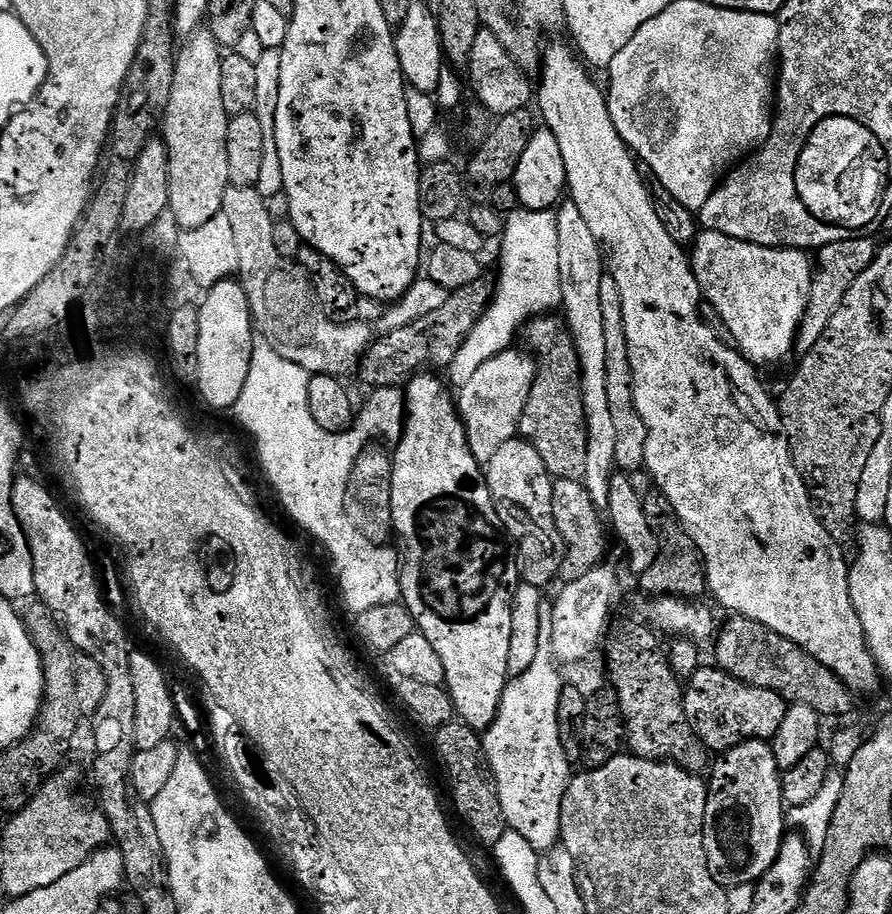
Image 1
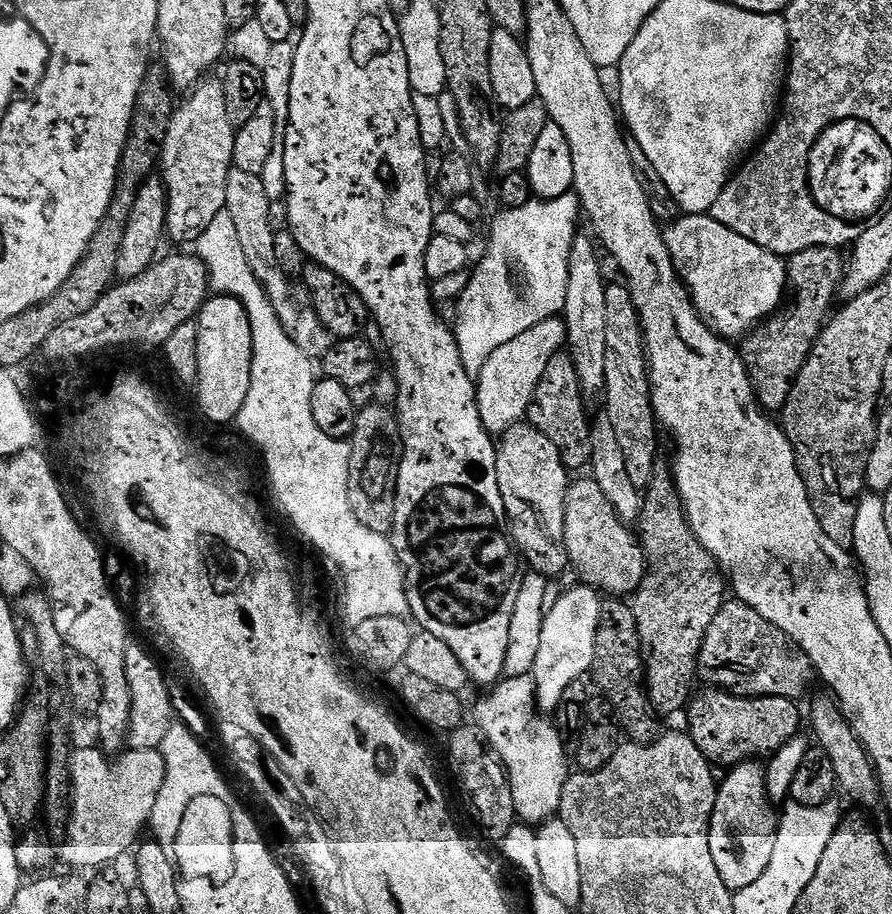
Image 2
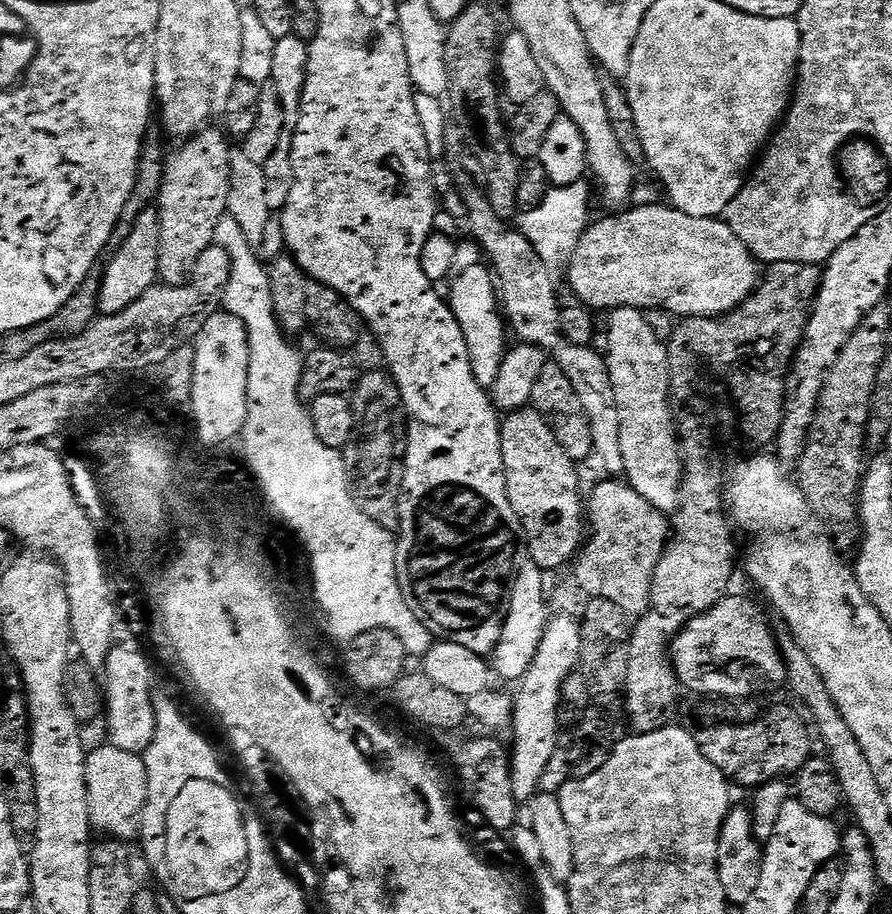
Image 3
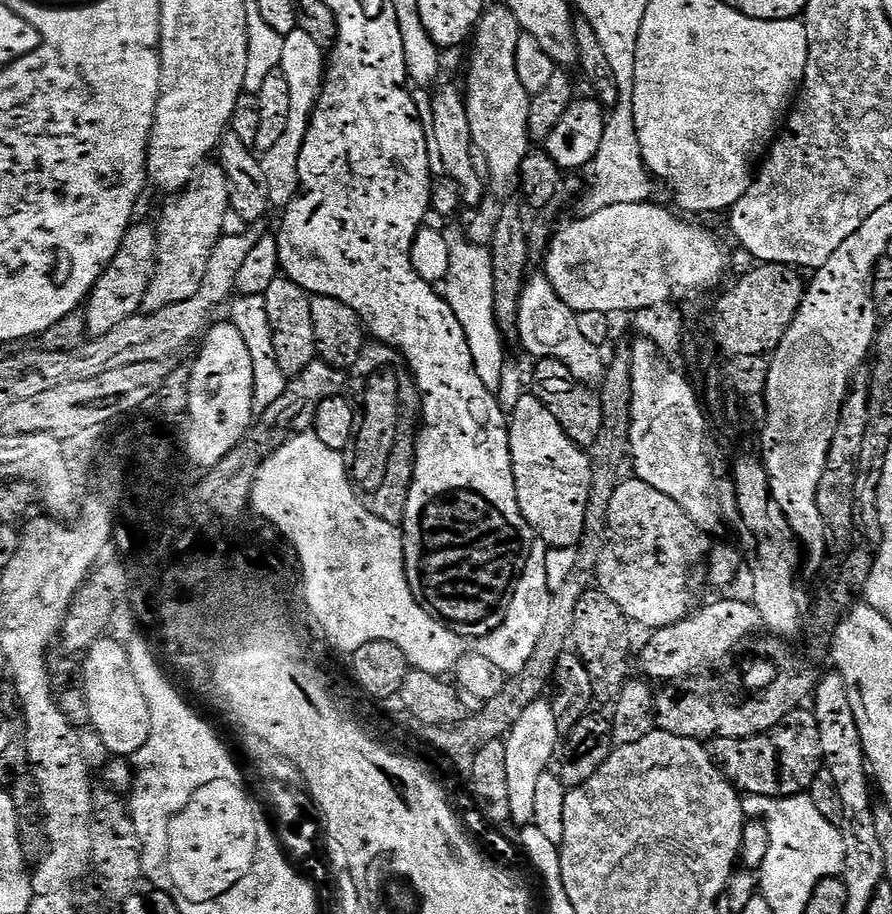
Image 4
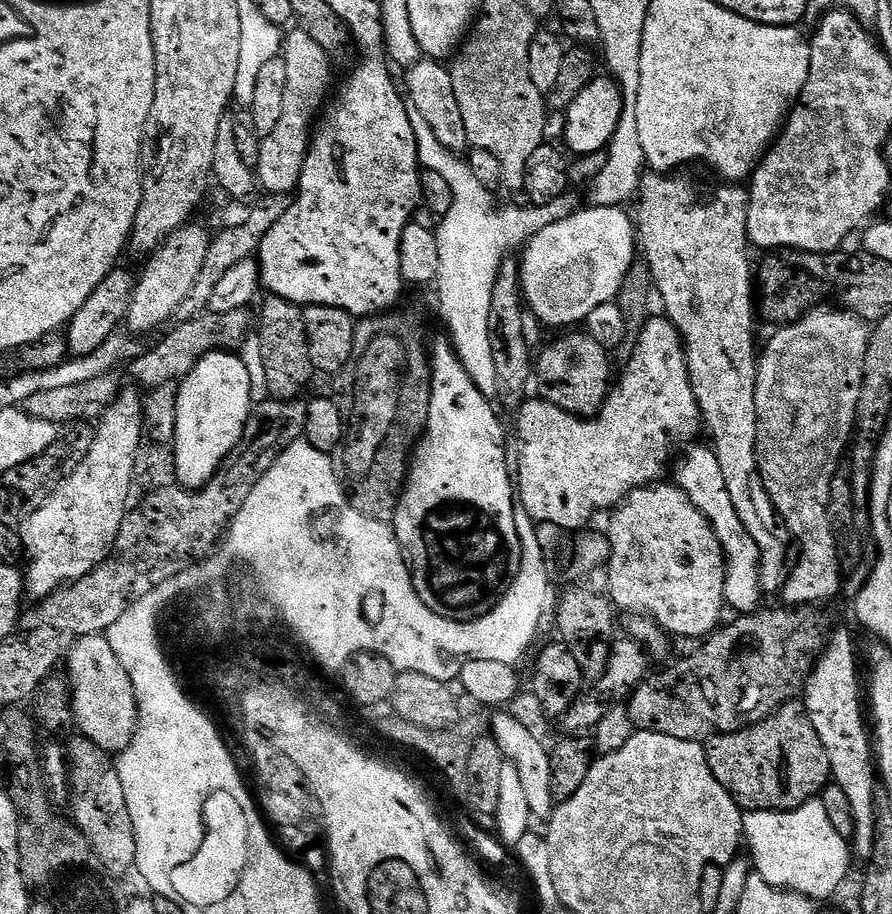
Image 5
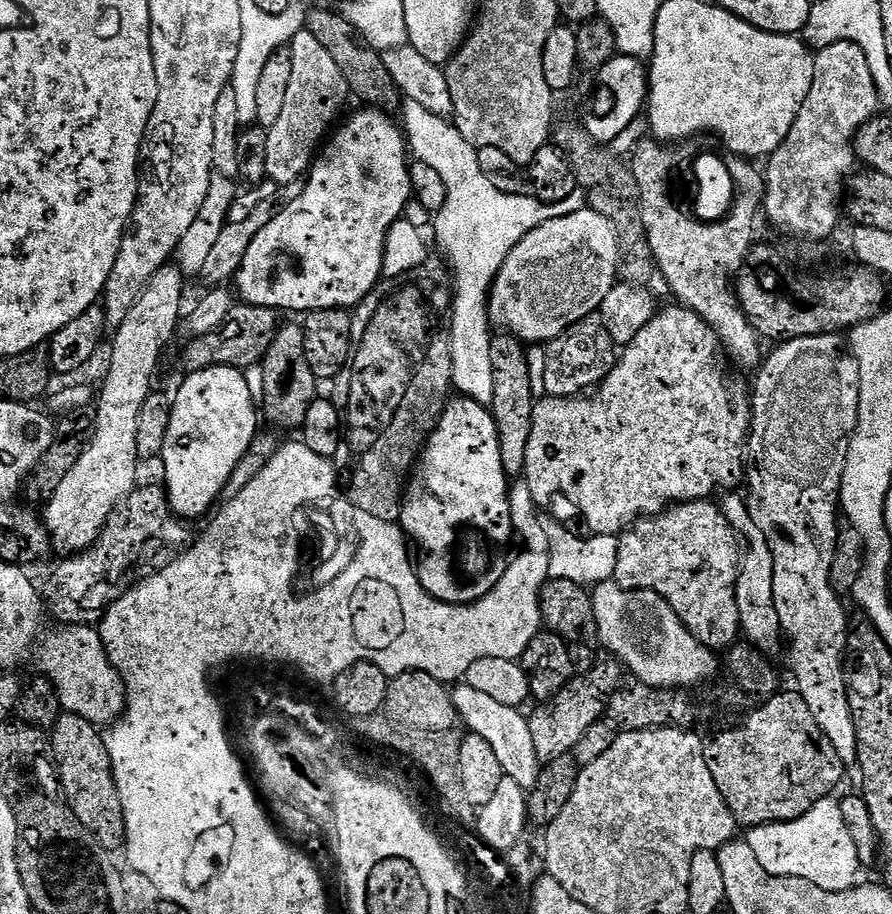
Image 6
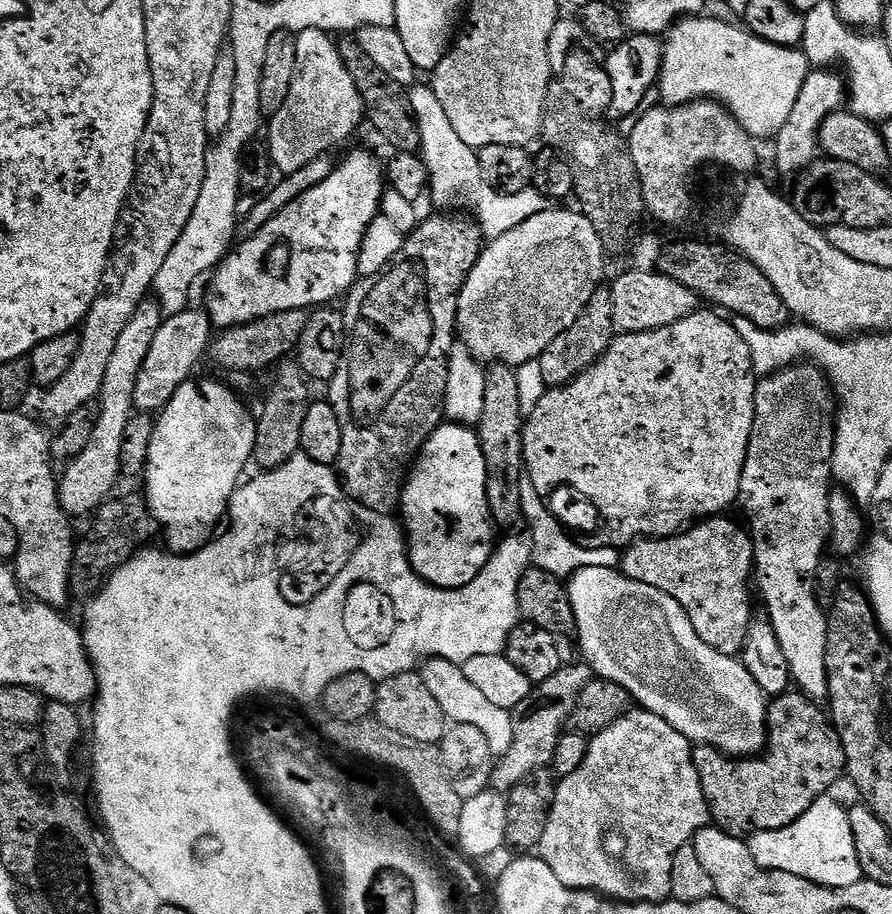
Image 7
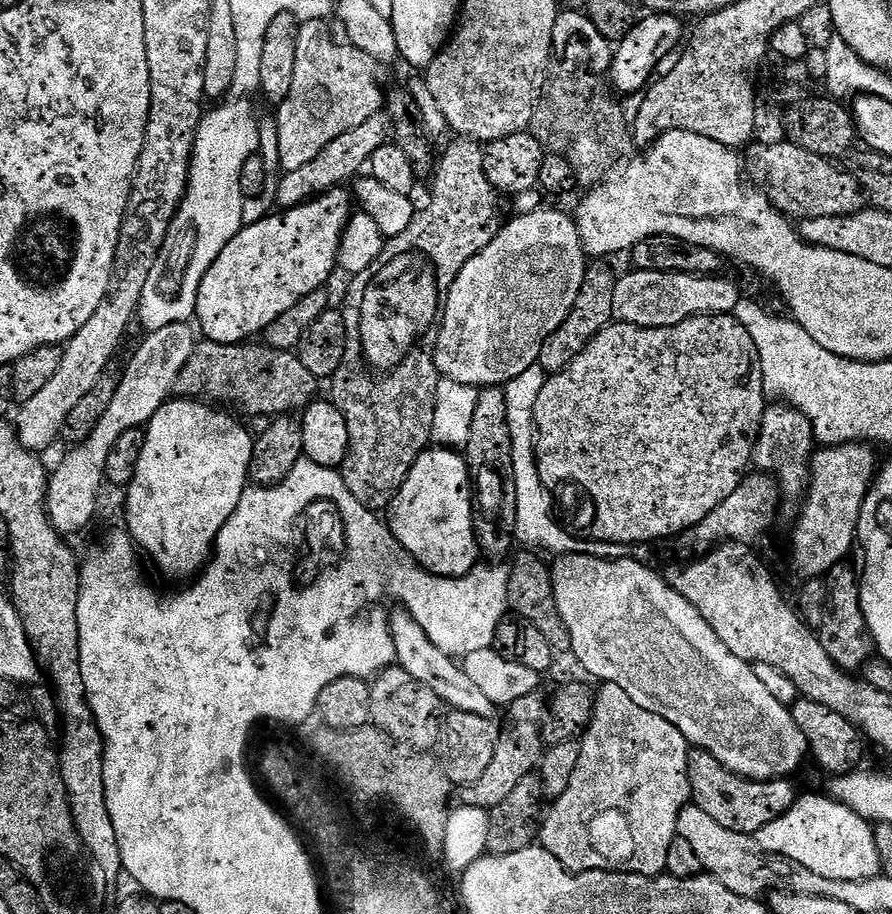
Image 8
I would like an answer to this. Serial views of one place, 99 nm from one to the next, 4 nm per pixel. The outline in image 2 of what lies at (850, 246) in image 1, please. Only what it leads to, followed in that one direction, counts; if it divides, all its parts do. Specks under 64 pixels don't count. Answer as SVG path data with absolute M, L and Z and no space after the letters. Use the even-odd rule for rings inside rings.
M814 246L810 250L802 250L798 254L787 257L786 263L788 266L787 291L790 293L790 300L792 296L792 303L785 303L767 321L766 329L768 328L769 336L764 344L764 356L767 361L764 364L764 370L756 374L753 381L761 407L772 414L783 411L793 381L812 353L820 331L830 319L830 313L833 311L832 303L838 300L846 271L845 253L834 247Z

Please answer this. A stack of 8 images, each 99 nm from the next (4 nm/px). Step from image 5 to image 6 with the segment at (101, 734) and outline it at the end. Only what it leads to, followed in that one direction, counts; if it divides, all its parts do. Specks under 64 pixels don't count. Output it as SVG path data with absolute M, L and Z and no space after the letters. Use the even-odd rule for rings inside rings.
M64 626L44 640L43 675L60 695L60 707L97 726L111 726L124 715L126 693L120 673L110 662L99 631L92 626Z

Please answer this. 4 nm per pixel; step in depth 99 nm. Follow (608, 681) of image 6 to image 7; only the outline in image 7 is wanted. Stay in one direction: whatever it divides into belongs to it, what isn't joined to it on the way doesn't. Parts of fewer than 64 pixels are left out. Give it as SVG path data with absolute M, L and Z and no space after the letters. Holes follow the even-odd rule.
M565 663L554 675L535 685L530 697L533 708L516 720L516 738L508 752L499 757L492 772L492 784L500 790L511 790L523 782L531 772L548 768L558 750L560 737L569 727L574 710L580 705L580 696L594 679L594 673L587 663Z

